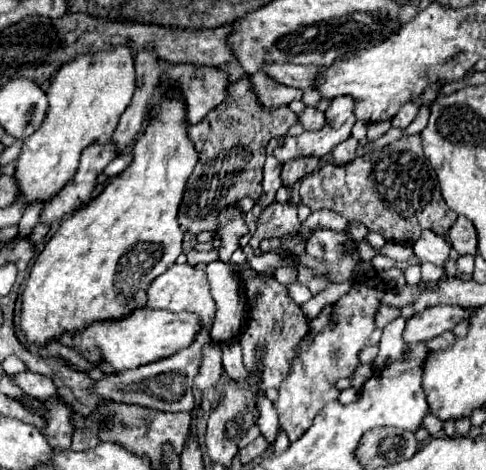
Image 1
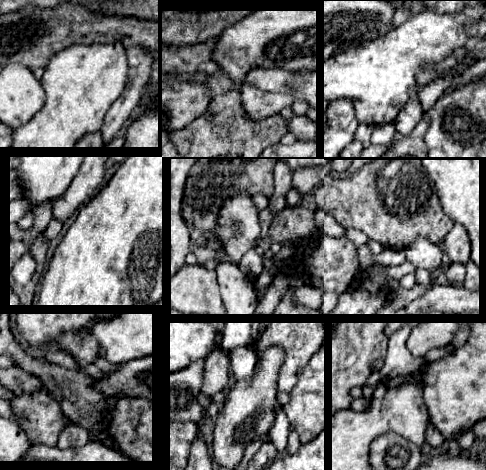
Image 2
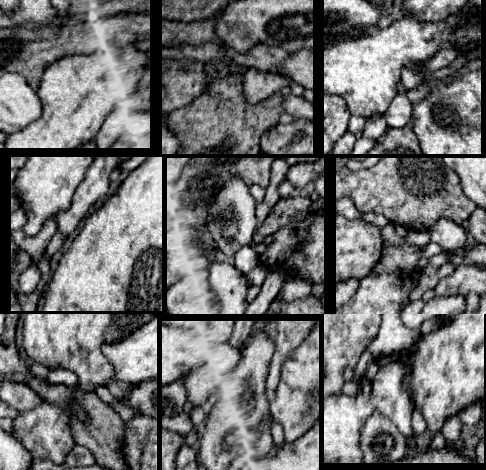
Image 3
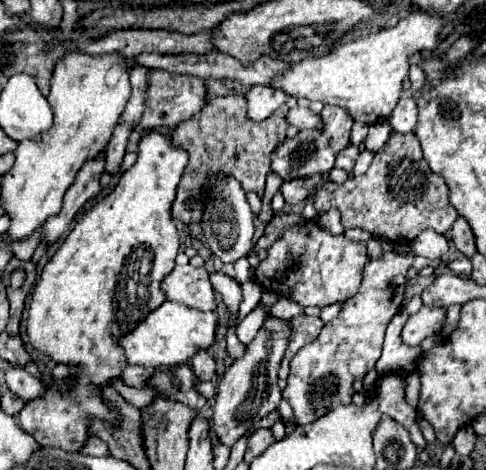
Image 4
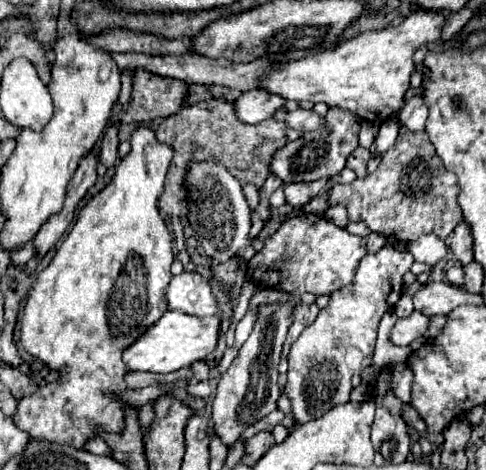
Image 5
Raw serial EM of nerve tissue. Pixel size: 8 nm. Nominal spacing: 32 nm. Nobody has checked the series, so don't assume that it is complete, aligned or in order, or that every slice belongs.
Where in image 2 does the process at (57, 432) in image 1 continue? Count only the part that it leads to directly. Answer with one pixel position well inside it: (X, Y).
(45, 420)

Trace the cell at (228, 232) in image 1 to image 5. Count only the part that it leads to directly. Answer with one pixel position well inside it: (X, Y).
(219, 215)

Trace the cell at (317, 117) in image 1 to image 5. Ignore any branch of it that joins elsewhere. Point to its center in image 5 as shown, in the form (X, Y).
(307, 120)

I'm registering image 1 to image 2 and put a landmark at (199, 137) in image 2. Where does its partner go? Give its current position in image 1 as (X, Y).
(212, 133)

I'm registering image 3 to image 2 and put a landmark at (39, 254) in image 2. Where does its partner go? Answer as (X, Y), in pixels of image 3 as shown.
(44, 262)

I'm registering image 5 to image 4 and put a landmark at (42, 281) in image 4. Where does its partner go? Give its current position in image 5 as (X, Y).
(38, 286)

